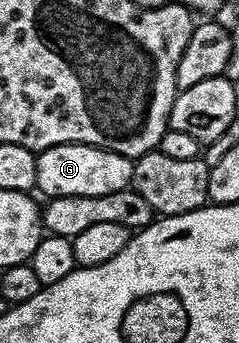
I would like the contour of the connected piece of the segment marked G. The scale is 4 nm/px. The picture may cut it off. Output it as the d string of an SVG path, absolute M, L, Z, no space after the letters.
M61 144L52 146L37 153L38 157L38 187L43 197L56 196L95 196L96 194L112 194L116 190L131 187L130 179L134 173L134 160L129 156L121 156L109 152L107 148L93 148L90 144Z

